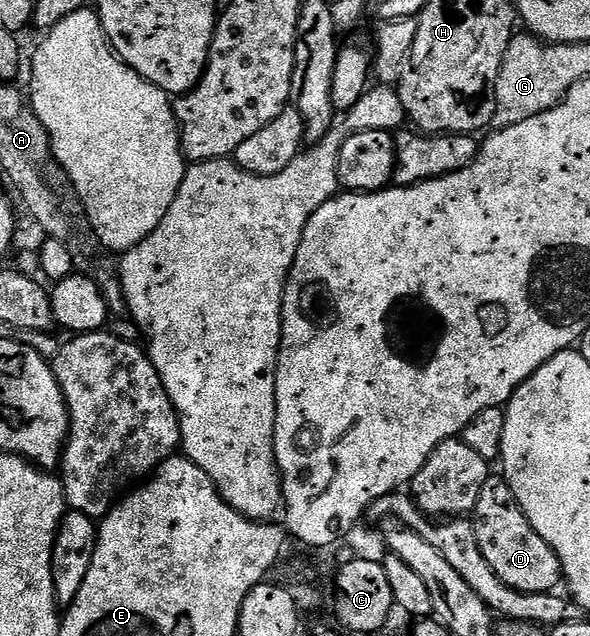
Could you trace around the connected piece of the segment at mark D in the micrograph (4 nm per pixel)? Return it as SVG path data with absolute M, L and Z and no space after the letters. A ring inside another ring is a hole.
M488 476L478 495L478 503L471 511L470 520L490 571L494 571L506 587L514 587L514 591L523 593L546 593L555 590L556 584L561 584L558 555L554 555L550 543L546 543L546 539L530 527L530 519L526 519L518 499L514 499L514 491L510 491L503 476Z

